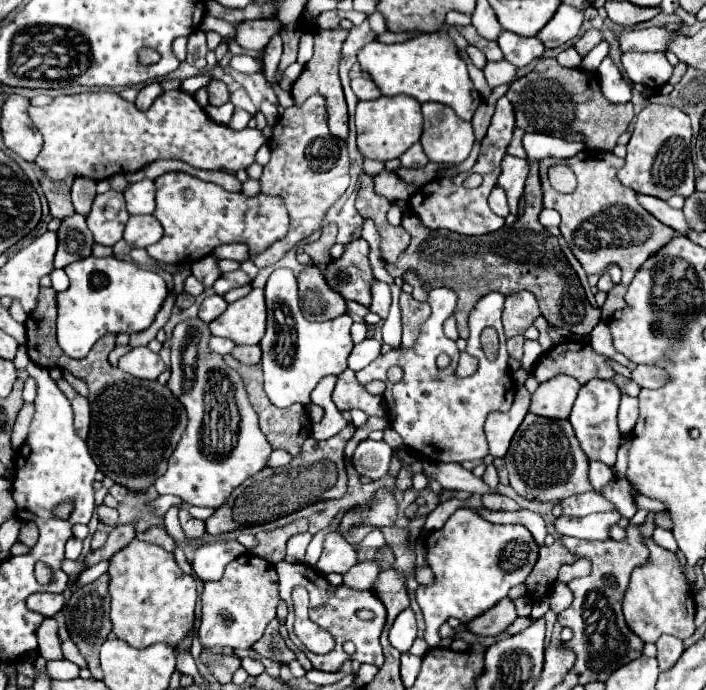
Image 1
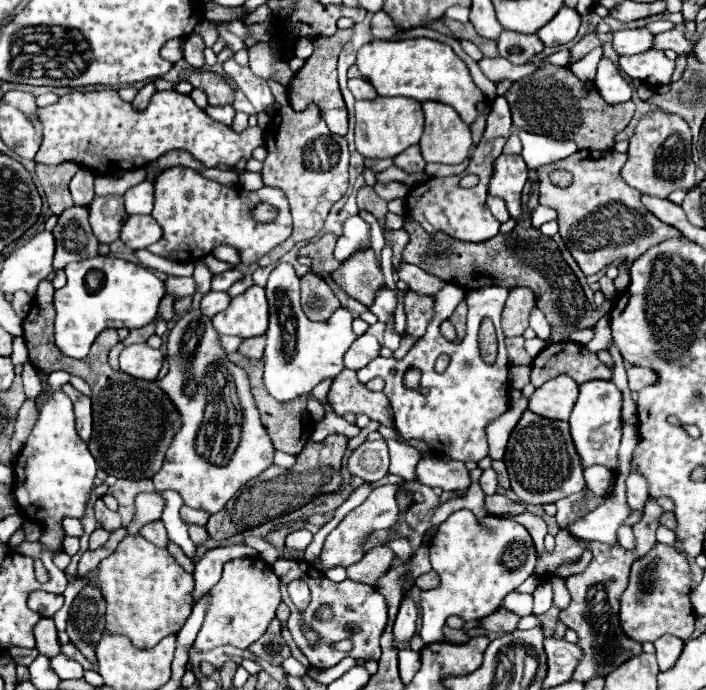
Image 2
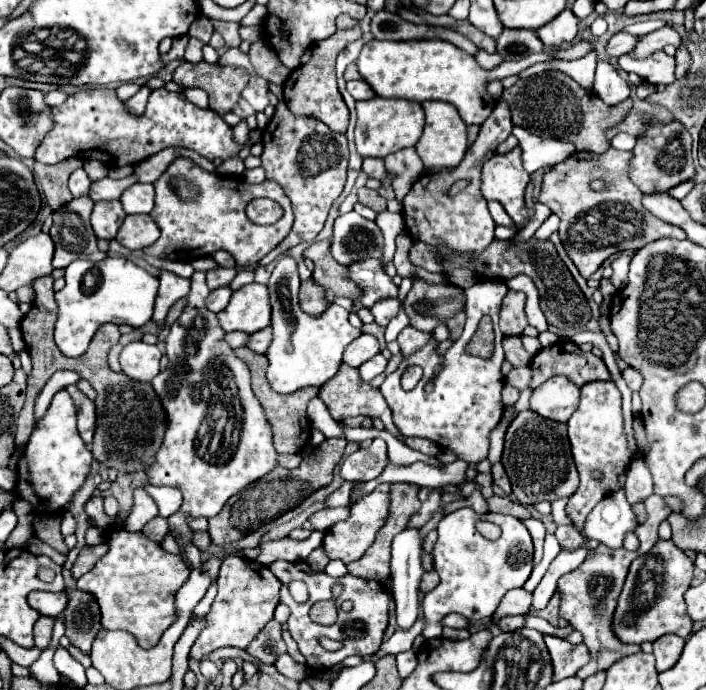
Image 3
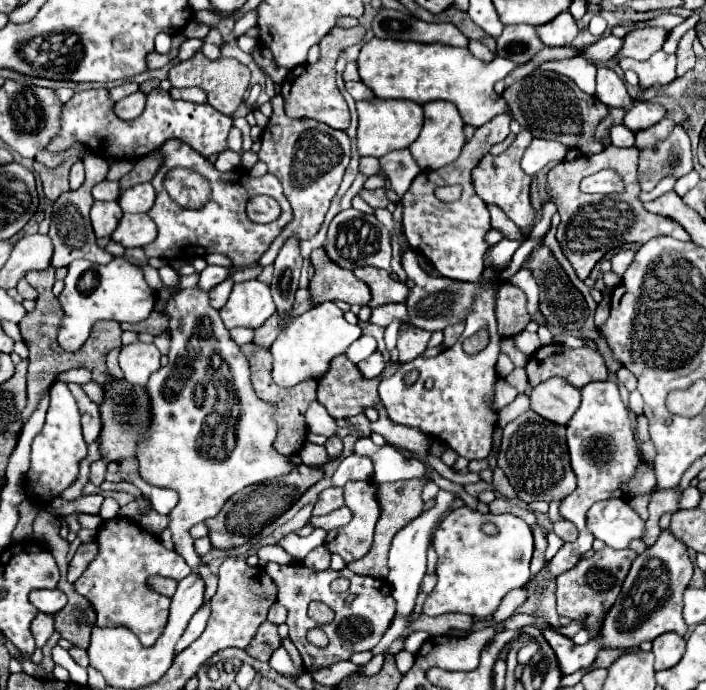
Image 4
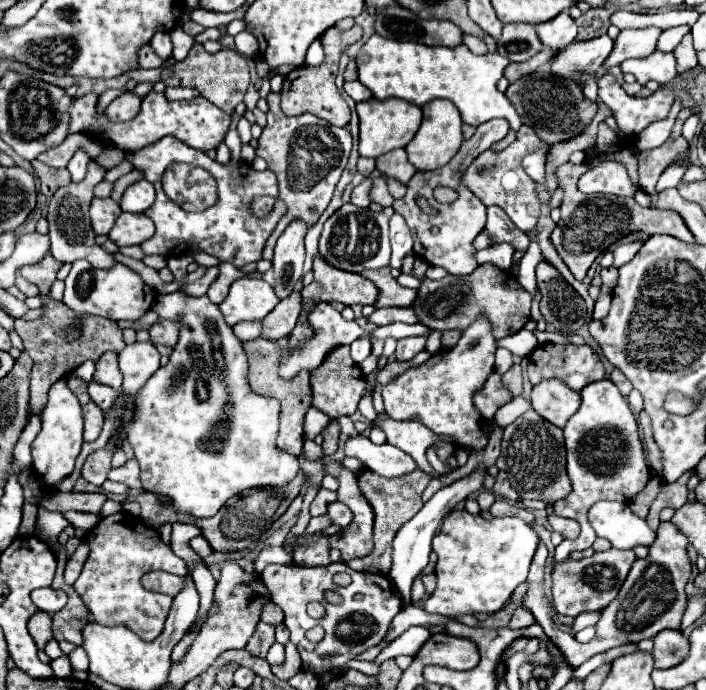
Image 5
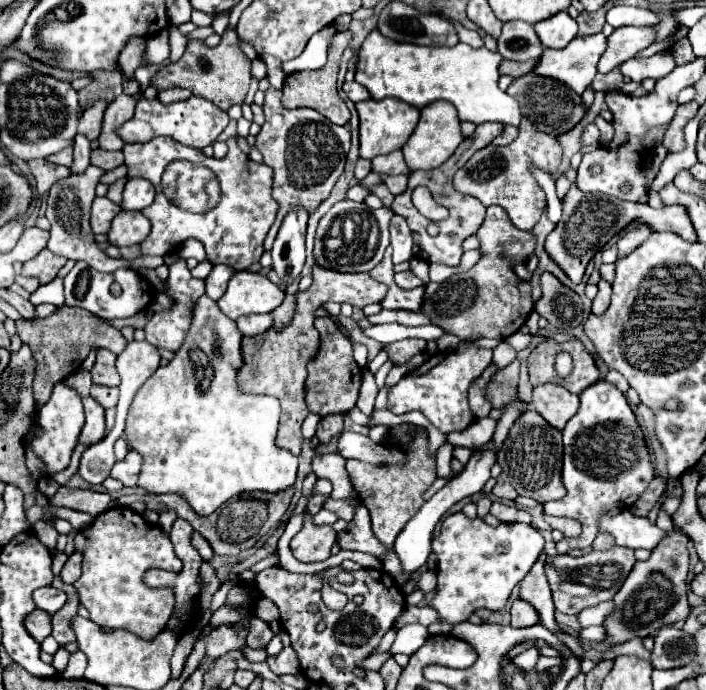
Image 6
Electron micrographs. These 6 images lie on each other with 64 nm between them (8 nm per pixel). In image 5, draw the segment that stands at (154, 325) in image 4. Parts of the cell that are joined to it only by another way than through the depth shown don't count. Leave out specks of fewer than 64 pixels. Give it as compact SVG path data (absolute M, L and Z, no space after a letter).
M150 310L150 312L146 312L140 320L136 320L136 322L118 322L118 326L120 328L134 328L134 330L150 330L154 324L158 324L158 320L160 320L160 316L154 312L154 310Z

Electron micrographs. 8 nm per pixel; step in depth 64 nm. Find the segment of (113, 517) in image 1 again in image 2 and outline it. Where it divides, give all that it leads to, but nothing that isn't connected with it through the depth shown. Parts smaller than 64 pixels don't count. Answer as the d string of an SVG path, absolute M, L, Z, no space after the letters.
M100 498L96 500L96 508L94 508L94 512L96 512L96 518L98 518L98 522L102 524L102 528L104 528L104 530L112 532L112 530L116 530L116 528L120 528L120 526L122 526L118 512L108 510Z

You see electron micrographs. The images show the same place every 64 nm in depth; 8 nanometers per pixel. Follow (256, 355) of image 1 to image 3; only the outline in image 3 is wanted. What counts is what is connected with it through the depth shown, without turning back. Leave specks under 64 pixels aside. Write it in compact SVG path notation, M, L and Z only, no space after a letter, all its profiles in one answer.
M268 326L268 328L260 330L260 332L254 332L254 334L248 338L246 348L250 348L250 350L256 352L256 354L264 354L266 348L268 348L268 344L270 344L270 340L272 340L272 332L270 332L270 330L272 330L272 328Z

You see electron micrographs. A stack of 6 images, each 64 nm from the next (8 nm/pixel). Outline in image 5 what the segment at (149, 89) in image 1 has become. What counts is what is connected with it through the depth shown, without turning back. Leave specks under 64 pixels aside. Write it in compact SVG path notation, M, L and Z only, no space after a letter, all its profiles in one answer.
M126 92L122 94L120 98L116 98L108 108L106 108L106 116L110 120L116 120L116 122L124 122L124 120L132 120L138 112L140 112L140 104L142 104L142 98L132 94L132 92Z

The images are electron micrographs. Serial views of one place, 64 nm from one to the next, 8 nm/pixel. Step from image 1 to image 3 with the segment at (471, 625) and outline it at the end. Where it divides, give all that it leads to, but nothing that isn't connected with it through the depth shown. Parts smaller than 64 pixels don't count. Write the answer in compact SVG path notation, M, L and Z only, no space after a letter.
M504 616L496 622L496 626L502 630L502 632L514 632L518 628L524 626L524 616Z

